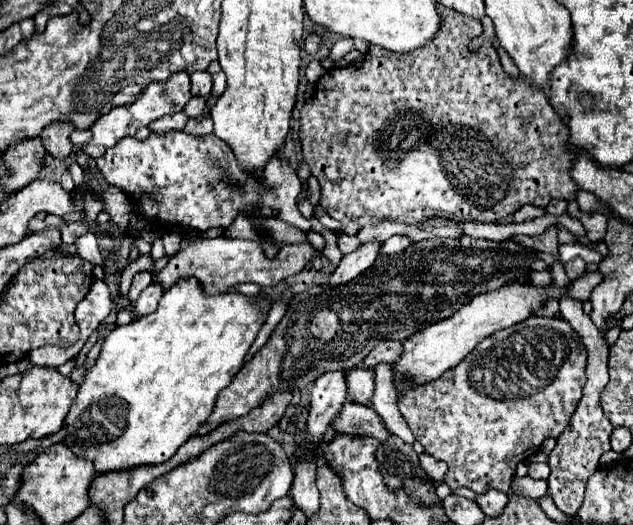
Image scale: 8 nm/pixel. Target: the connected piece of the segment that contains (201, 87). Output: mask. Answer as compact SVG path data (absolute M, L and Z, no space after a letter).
M193 72L191 74L191 94L203 96L207 100L211 92L211 74L209 72Z

